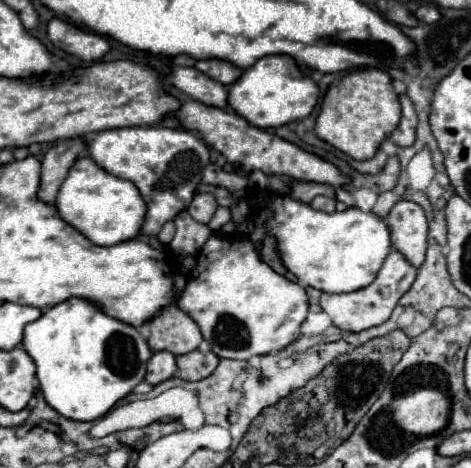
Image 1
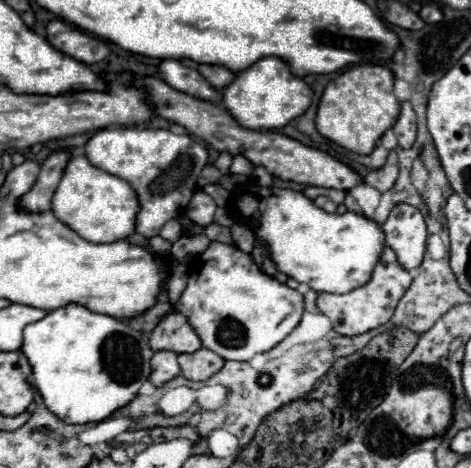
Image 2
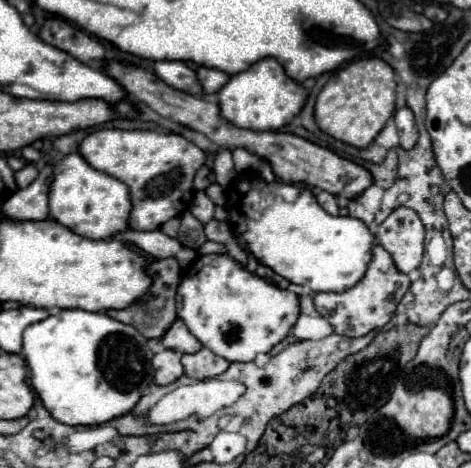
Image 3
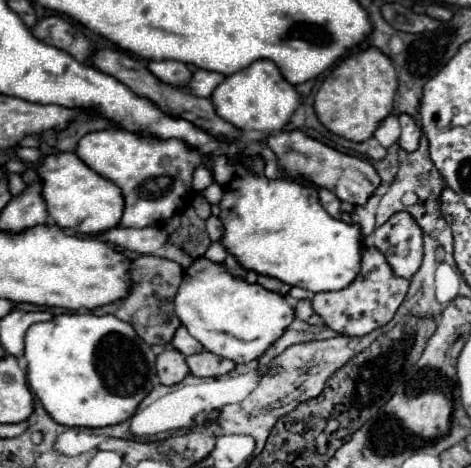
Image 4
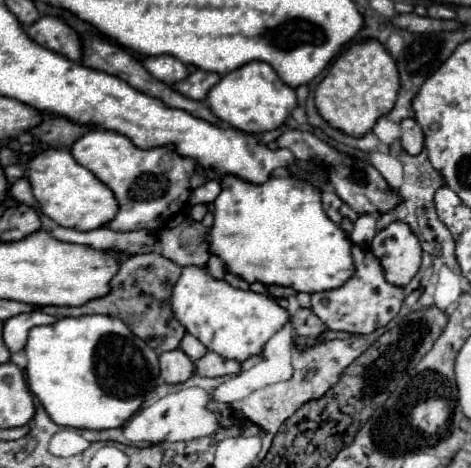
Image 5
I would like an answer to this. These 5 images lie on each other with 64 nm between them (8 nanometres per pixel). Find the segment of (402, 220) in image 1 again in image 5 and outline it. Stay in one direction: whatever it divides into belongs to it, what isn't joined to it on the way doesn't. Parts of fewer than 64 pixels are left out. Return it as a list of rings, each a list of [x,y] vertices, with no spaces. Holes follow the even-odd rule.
[[[392,222],[384,230],[378,230],[370,246],[372,246],[372,252],[382,252],[378,256],[382,260],[382,266],[384,266],[384,272],[386,272],[386,280],[390,284],[406,286],[416,276],[416,272],[420,268],[420,262],[422,262],[422,248],[420,248],[418,236],[408,228],[408,224]]]

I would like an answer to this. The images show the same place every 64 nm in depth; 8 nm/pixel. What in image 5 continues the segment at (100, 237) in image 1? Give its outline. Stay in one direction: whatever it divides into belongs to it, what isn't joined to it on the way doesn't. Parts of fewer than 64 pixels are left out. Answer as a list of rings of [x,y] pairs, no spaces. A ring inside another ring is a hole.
[[[64,148],[46,150],[34,156],[26,168],[26,176],[30,180],[34,198],[40,204],[40,210],[58,226],[74,230],[96,230],[108,224],[108,220],[114,220],[118,212],[118,200],[114,192],[88,168],[78,164]]]

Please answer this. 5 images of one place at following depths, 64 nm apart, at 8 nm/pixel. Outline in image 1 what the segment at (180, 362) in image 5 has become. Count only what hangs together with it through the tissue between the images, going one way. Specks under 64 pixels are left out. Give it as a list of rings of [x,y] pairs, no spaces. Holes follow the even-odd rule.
[[[154,352],[152,358],[148,360],[148,372],[146,372],[146,382],[148,384],[160,384],[168,378],[172,378],[176,372],[176,358],[170,352]]]

